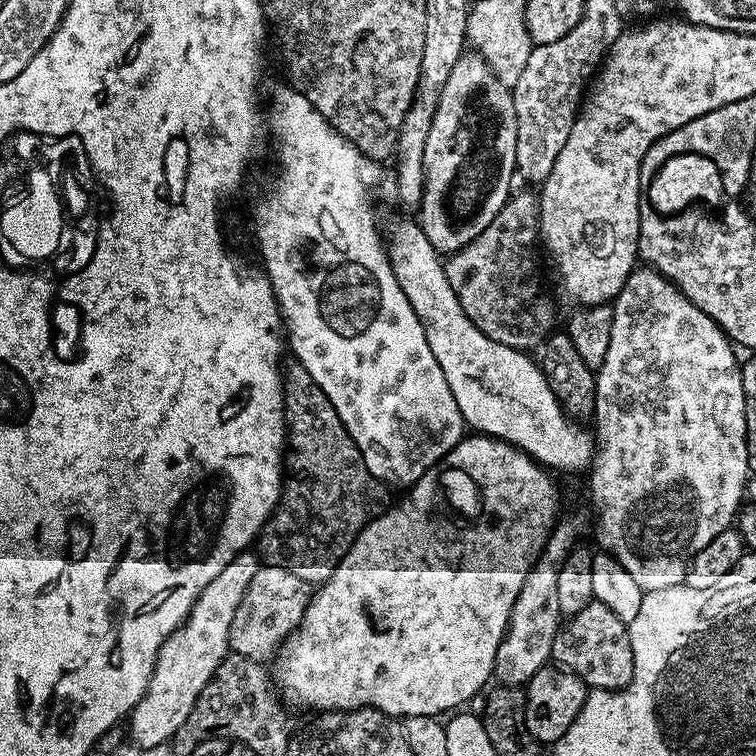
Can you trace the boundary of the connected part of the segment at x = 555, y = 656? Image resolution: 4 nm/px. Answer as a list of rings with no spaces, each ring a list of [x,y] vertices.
[[[590,603],[576,615],[567,619],[556,631],[551,647],[552,660],[559,666],[572,672],[589,689],[601,688],[607,692],[618,692],[628,687],[634,674],[634,654],[632,653],[632,637],[629,625],[623,624],[610,610],[598,603]]]

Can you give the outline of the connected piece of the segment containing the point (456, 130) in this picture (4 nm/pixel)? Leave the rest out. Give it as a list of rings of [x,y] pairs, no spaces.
[[[465,54],[461,56],[460,61],[450,70],[450,78],[446,78],[446,86],[442,88],[442,94],[438,100],[438,106],[434,112],[434,122],[430,126],[430,134],[426,138],[426,150],[424,151],[424,196],[420,199],[418,211],[420,219],[418,225],[425,232],[426,238],[430,240],[433,246],[440,254],[451,254],[465,248],[502,210],[502,206],[507,202],[512,188],[512,176],[517,175],[516,171],[516,151],[518,150],[518,110],[514,110],[514,98],[512,97],[511,88],[507,88],[501,80],[494,74],[492,67],[487,64],[478,54]]]

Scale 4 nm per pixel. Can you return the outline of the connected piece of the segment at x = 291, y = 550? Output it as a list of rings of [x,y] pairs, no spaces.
[[[299,362],[293,363],[293,368],[284,376],[284,427],[288,447],[286,472],[292,475],[292,480],[283,481],[280,501],[259,534],[258,556],[264,564],[282,566],[282,570],[298,574],[306,583],[319,586],[334,574],[338,562],[342,562],[360,531],[389,507],[389,489],[370,474],[354,438],[350,438],[342,418],[338,418],[338,410],[330,406],[330,398],[312,383],[310,374],[306,374]]]

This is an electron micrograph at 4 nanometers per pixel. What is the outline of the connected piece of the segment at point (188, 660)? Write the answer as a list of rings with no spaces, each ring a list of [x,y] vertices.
[[[255,551],[239,552],[234,562],[230,562],[230,566],[226,566],[226,570],[222,570],[222,574],[218,574],[218,578],[214,578],[214,582],[210,582],[210,586],[206,586],[202,594],[198,594],[188,619],[168,635],[156,655],[156,665],[144,697],[130,713],[130,740],[135,747],[167,745],[182,726],[182,722],[190,718],[190,710],[194,710],[206,682],[210,682],[214,670],[218,670],[230,651],[228,631],[234,618],[234,610],[238,610],[242,594],[246,594],[250,582],[254,582],[254,574],[258,574],[261,567]]]

